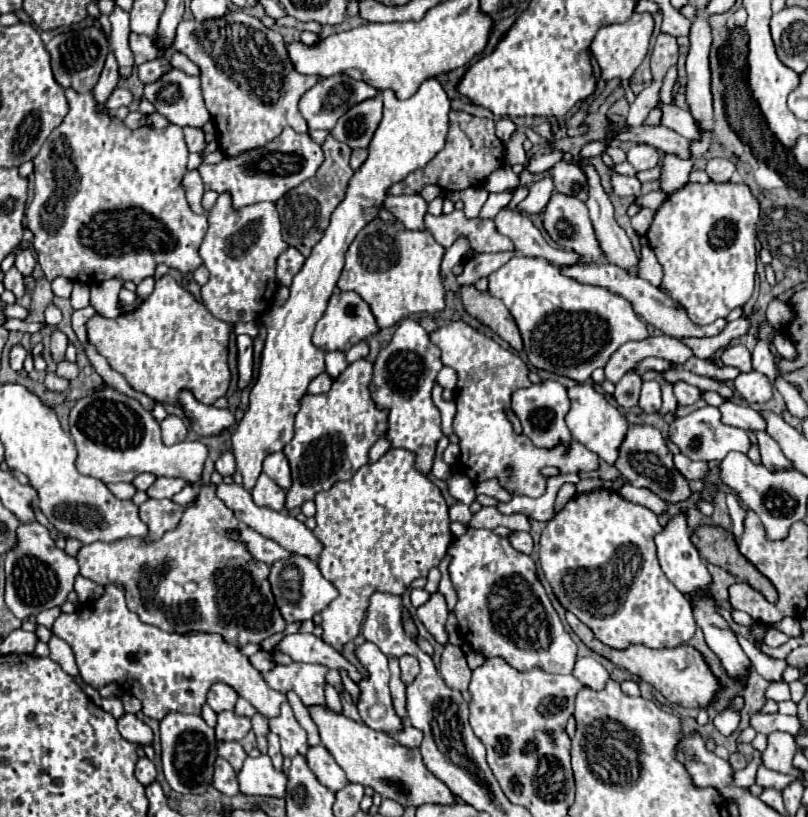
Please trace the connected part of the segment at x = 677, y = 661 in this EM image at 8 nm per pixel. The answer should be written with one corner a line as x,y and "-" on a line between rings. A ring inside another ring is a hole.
570,611
566,613
566,621
572,627
572,631
580,637
580,641
584,645
588,645
592,651
596,651
598,655
606,657
608,661
612,661
614,665
618,665
620,669
626,669
634,675
638,675
642,681
648,681
652,687
656,687
670,703
682,705
682,707
706,707
712,699
714,693
718,691
718,681
716,677
710,673
708,665
704,663
702,655
690,647
690,645
678,645
674,649
650,649
644,645
632,645
626,649
612,649
604,643
600,643
590,627
586,627
576,615
572,615

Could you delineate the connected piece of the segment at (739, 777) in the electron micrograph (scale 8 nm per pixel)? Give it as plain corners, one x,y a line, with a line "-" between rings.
754,751
752,763
750,763
746,769
734,773
734,783
740,785
740,787
750,787
750,785
754,785
754,781
756,781
756,769
758,769
760,765
762,765
762,755
760,755
760,751

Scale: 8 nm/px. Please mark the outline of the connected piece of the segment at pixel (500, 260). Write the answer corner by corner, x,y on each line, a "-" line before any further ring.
502,251
502,253
482,253
482,255
474,255
474,259
468,259
464,273
458,275
458,285
474,285
480,277
488,277
492,271
500,269
504,263
508,263
508,259
512,259
516,255
514,251

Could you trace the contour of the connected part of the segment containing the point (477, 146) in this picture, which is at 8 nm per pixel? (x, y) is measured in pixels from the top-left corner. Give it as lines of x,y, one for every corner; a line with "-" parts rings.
450,111
450,129
446,137
446,147
422,169
416,169
404,181
394,183
388,193
410,195
420,193
424,185
438,185
444,191
462,191
468,187
478,187
484,179
504,165
504,143
494,135
492,119
478,119
462,111

